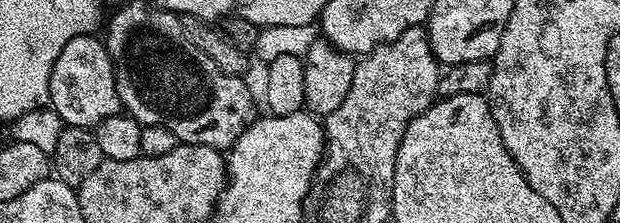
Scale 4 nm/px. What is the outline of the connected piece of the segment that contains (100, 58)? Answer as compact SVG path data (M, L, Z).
M98 36L74 37L61 47L57 63L49 79L49 105L54 109L64 126L76 125L82 129L94 130L101 119L117 115L121 111L117 83L115 82L115 62L108 46Z

